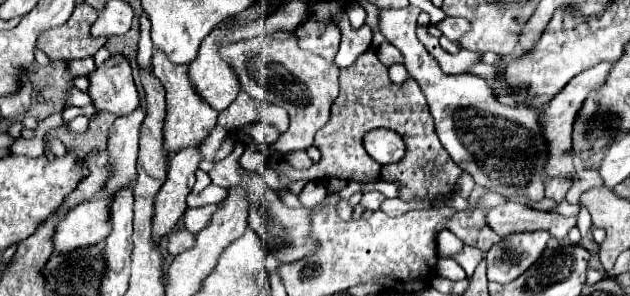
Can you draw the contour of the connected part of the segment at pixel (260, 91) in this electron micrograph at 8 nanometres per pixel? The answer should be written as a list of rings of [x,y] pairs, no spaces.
[[[269,31],[263,35],[257,35],[253,39],[245,39],[245,41],[235,41],[233,45],[221,47],[221,59],[227,61],[231,65],[231,69],[235,71],[237,79],[239,79],[239,87],[241,91],[245,91],[247,95],[251,95],[253,99],[261,101],[261,103],[273,103],[283,107],[289,113],[289,129],[287,133],[283,133],[279,137],[279,141],[271,147],[273,151],[287,155],[291,151],[297,149],[309,149],[313,145],[313,137],[315,133],[329,121],[331,115],[331,105],[339,95],[339,67],[335,63],[325,61],[323,57],[311,53],[311,51],[303,51],[297,45],[297,39],[291,31]]]

